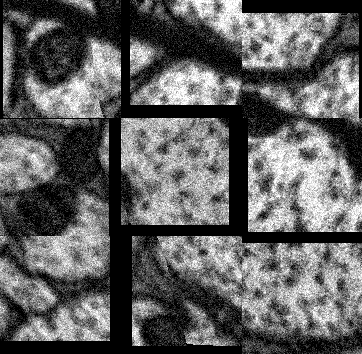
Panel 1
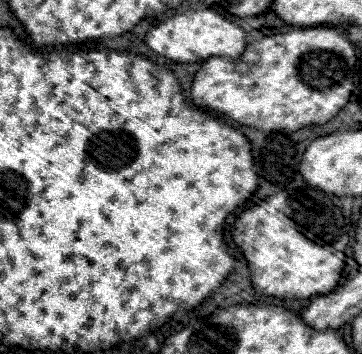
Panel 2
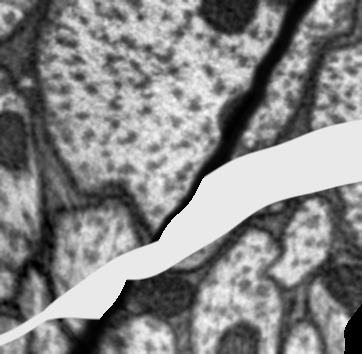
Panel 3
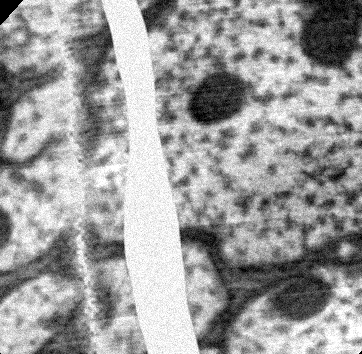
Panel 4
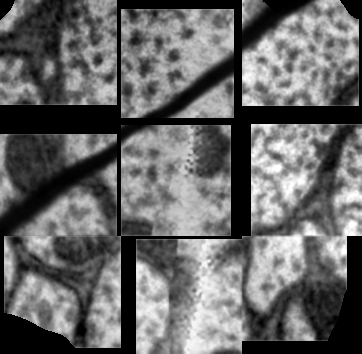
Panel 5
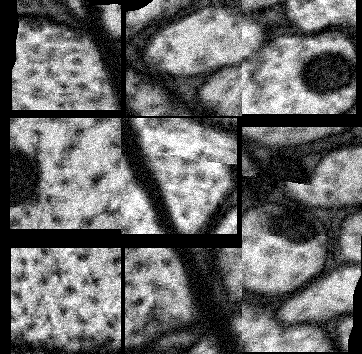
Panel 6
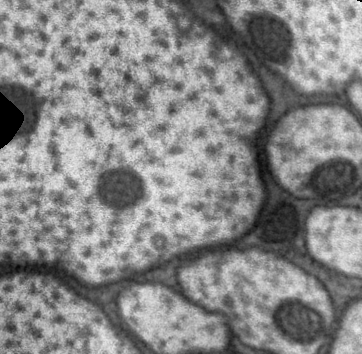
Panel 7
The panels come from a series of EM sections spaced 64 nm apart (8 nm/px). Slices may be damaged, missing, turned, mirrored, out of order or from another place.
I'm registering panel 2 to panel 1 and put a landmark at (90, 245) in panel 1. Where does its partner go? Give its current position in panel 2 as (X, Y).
(270, 264)

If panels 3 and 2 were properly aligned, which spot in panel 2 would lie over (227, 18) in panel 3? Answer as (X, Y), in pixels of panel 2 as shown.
(14, 192)

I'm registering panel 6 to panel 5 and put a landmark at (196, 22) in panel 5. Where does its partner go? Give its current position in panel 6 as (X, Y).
(42, 219)

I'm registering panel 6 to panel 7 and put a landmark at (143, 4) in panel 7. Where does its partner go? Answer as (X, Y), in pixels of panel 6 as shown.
(110, 334)

